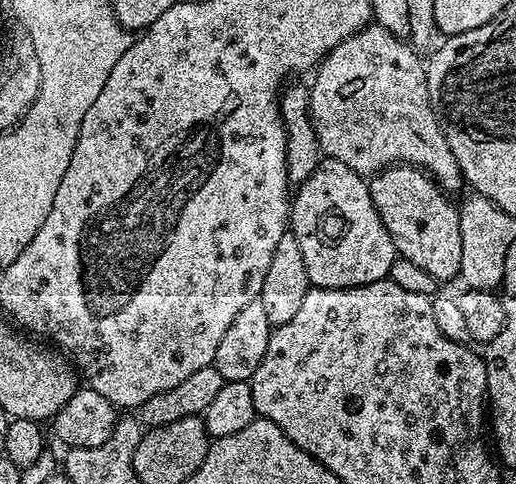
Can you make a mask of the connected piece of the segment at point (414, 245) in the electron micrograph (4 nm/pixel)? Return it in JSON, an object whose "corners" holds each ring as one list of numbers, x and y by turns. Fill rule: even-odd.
{"corners":[[391,165,372,174,368,182,375,211,379,211,398,254,411,259,439,283,456,278,463,263,463,235,459,231,461,211,449,202,450,194,415,165]]}

